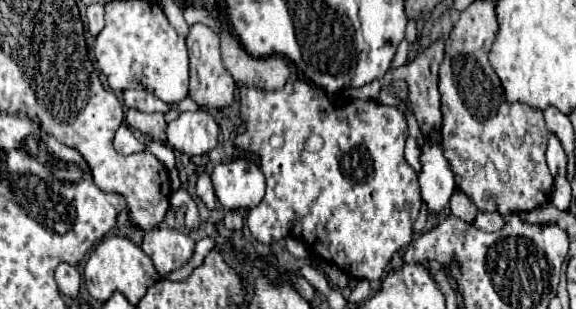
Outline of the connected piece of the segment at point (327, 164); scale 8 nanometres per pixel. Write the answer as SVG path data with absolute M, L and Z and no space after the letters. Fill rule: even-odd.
M297 80L287 82L283 90L265 92L257 88L239 88L241 118L245 132L237 134L235 144L255 152L261 158L261 170L267 180L263 200L249 210L247 226L255 240L271 244L281 238L303 240L311 254L335 262L347 276L357 280L379 280L395 252L409 246L413 224L421 206L421 188L417 188L417 172L403 156L409 136L405 116L393 108L365 100L335 100L321 88ZM311 136L319 136L323 146L309 150L305 144Z

